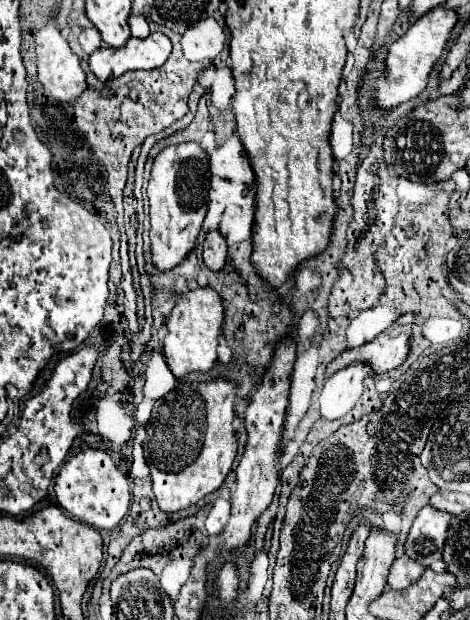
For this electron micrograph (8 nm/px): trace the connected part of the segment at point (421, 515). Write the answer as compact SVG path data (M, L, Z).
M425 505L417 513L413 527L407 535L405 555L409 555L417 563L423 563L425 567L441 559L449 519L451 519L449 513L443 513L433 509L431 505Z

